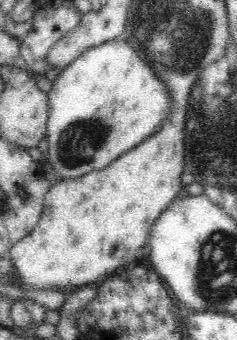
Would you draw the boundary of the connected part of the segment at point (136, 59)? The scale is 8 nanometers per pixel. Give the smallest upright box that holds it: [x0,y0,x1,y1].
[45,37,172,179]

